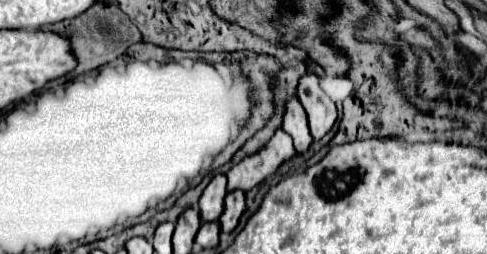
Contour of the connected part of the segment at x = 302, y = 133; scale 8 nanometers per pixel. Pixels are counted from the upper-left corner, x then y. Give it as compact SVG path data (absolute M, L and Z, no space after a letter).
M296 97L286 99L286 111L282 117L282 129L294 139L294 147L298 153L304 153L310 143L312 135L308 131L308 121L306 121L306 111L302 109L300 101Z

